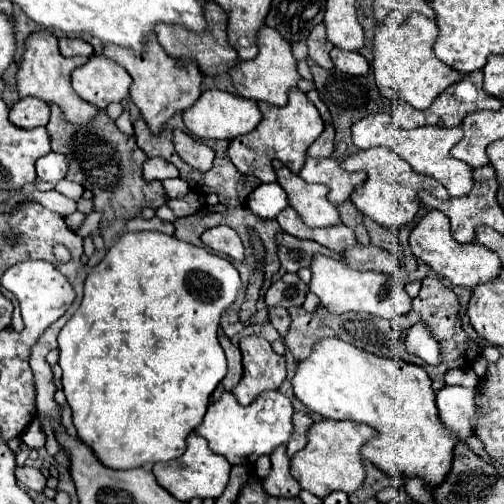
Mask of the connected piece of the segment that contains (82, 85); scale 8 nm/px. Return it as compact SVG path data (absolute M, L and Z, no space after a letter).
M92 55L86 65L72 71L74 91L98 109L128 99L130 85L132 79L128 71L106 55Z

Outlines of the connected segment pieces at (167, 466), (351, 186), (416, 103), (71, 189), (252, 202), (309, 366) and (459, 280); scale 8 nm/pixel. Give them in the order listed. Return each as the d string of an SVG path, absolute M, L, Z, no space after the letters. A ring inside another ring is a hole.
M190 433L188 439L186 439L186 451L182 457L178 457L176 461L166 461L166 463L156 463L152 467L152 473L156 477L156 481L170 493L174 495L176 499L182 499L182 501L190 501L194 497L200 497L200 499L216 499L222 495L222 491L226 489L228 485L228 477L230 477L230 463L222 457L222 455L216 455L204 437L200 435L194 435Z
M308 157L302 171L300 171L300 177L306 181L306 183L322 183L330 189L328 193L328 199L332 203L342 203L350 197L350 193L360 185L364 183L366 175L364 173L348 173L342 169L342 165L328 157L328 159L322 159L322 157Z
M412 13L404 23L396 23L396 17L390 17L384 23L378 23L374 37L374 79L380 93L394 101L410 103L416 109L428 109L436 95L448 89L452 83L462 79L462 73L448 67L434 55L434 41L438 39L438 27L432 19Z
M62 179L62 181L58 181L58 183L54 185L54 189L56 189L58 193L62 193L62 195L66 195L66 197L74 199L74 201L78 201L78 199L80 199L80 193L82 193L82 187L80 187L78 183L72 183L72 181L68 181L68 179Z
M278 183L258 185L246 199L246 205L262 219L276 219L288 207L288 197Z
M320 339L320 343L312 347L312 353L298 363L296 375L292 377L292 387L294 387L294 395L312 413L318 413L324 419L356 421L374 427L378 431L378 437L370 439L362 447L362 455L382 471L396 475L400 479L422 477L428 487L442 483L446 473L450 471L456 439L448 433L448 429L438 419L438 409L434 403L436 393L432 389L432 381L428 373L420 365L382 359L380 355L360 351L358 347L352 347L352 343L342 339Z
M430 211L426 217L422 217L418 221L418 225L410 233L410 247L412 247L412 253L418 259L422 259L426 265L430 265L440 277L444 277L452 285L460 285L460 287L474 289L480 283L496 281L496 277L502 269L498 255L492 253L490 249L486 249L484 245L480 245L480 243L472 243L472 245L456 243L456 239L452 239L448 217L442 215L440 211Z

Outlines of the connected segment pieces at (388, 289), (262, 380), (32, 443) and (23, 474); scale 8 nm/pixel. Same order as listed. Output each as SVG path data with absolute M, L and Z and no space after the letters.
M316 255L312 259L310 269L312 269L310 291L316 293L322 305L334 315L340 315L346 311L364 311L364 313L392 321L400 315L406 315L412 309L412 299L408 297L404 287L390 275L374 273L374 271L352 271L346 263L326 255Z
M252 335L240 339L244 377L240 385L232 389L232 395L240 405L250 405L260 393L278 389L286 379L286 363L282 355L276 355L264 337Z
M34 419L34 423L30 423L30 425L28 425L28 429L24 431L22 441L24 441L24 443L30 447L30 449L44 447L46 435L44 435L44 431L42 431L42 425L40 425L40 423L36 423L36 419Z
M16 467L16 479L30 491L44 493L46 489L46 477L34 467Z

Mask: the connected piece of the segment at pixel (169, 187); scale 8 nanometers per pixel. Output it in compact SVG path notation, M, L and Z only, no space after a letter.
M176 177L176 179L168 179L168 181L164 181L162 185L164 185L164 189L166 189L166 193L168 193L168 197L170 197L170 199L186 197L186 195L188 195L188 191L190 191L188 183L186 183L184 179L180 179L180 177Z

